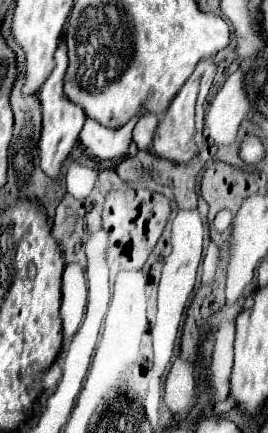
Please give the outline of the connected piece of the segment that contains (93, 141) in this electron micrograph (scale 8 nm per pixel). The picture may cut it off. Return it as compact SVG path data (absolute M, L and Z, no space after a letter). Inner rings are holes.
M139 113L132 117L120 129L104 129L100 123L86 119L80 133L80 141L96 159L120 159L126 155L128 145L132 141L132 129L142 115L143 113ZM124 143L126 143L126 149L124 149Z

